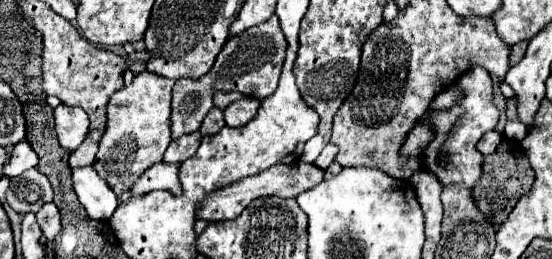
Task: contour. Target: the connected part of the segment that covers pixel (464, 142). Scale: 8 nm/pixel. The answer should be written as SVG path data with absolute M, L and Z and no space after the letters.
M471 67L457 79L457 85L459 89L463 89L465 95L453 109L431 115L431 123L435 125L435 139L423 151L421 165L429 173L437 175L443 185L463 183L467 187L473 187L475 181L481 177L481 163L483 163L483 155L475 149L475 145L479 137L483 137L483 133L495 129L501 113L493 105L491 77L483 67Z

